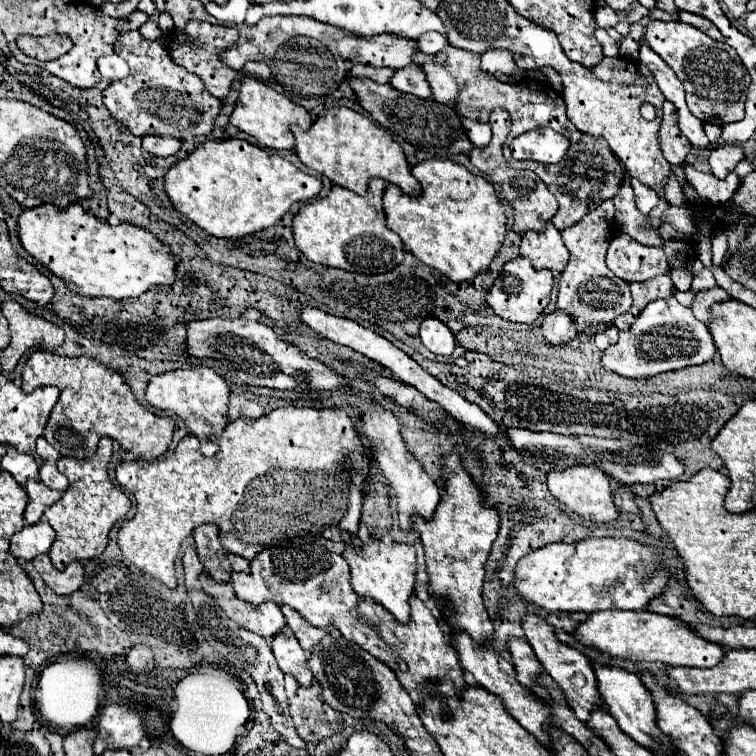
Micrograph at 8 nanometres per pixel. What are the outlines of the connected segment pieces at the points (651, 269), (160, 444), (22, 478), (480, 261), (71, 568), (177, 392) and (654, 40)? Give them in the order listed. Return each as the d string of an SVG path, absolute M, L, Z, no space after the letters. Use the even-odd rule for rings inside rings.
M617 233L611 241L611 247L607 251L607 267L627 283L647 281L671 271L667 257L663 257L663 249L639 245L625 233Z
M35 351L25 363L21 387L25 393L31 393L43 385L55 385L61 391L43 437L63 457L91 457L97 449L97 441L111 437L123 449L151 461L161 457L171 443L175 429L173 419L147 411L129 389L125 377L93 357L61 357L49 351Z
M9 447L1 461L1 469L9 471L19 485L25 485L27 479L39 479L39 467L35 459L27 453L19 453L15 447Z
M427 159L413 167L413 177L421 183L423 191L419 197L405 195L399 187L387 185L383 193L383 211L387 219L387 227L395 231L403 245L425 265L445 273L451 281L467 281L475 275L489 269L489 263L497 255L505 233L507 233L507 217L505 209L493 189L483 177L473 175L467 167L451 161L451 159Z
M39 555L33 559L35 569L41 573L43 581L57 593L57 595L69 595L77 591L83 585L83 565L79 561L73 561L67 565L65 571L57 571L49 559L49 555Z
M191 367L191 369L175 369L161 375L151 377L147 385L147 401L149 405L179 415L189 431L201 441L201 453L213 457L219 451L219 437L229 423L229 385L225 379L209 367Z
M651 21L645 31L645 43L675 71L683 83L689 79L689 85L685 85L687 107L697 119L713 125L727 125L743 119L749 73L739 61L735 49L681 21Z

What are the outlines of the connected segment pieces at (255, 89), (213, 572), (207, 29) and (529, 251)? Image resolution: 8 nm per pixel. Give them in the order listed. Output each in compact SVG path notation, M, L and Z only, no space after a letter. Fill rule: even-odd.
M245 77L241 81L239 97L237 97L237 103L235 103L235 109L229 117L229 121L237 129L251 135L259 145L269 147L269 149L293 149L295 139L291 133L291 125L295 123L301 129L309 129L313 125L313 117L309 115L307 109L303 109L301 105L293 103L289 97L277 93L275 89L271 89L269 85L265 85L259 79L253 79L253 77Z
M207 523L207 525L195 527L193 539L195 539L195 549L201 563L205 565L207 573L215 581L229 581L231 573L249 569L247 559L233 553L225 553L225 549L219 543L219 529L215 525Z
M187 21L187 25L183 29L173 29L169 33L165 33L165 47L171 55L171 61L185 67L189 73L197 75L207 91L213 97L227 97L233 79L237 77L237 71L229 69L223 61L221 61L221 53L225 49L229 49L229 45L233 45L237 41L239 33L233 27L223 27L223 25L211 25L211 23L201 23L201 21ZM187 39L193 41L193 45L187 43Z
M549 223L543 233L525 233L521 241L521 255L529 257L535 269L549 269L553 273L561 273L569 261L569 251L553 223Z

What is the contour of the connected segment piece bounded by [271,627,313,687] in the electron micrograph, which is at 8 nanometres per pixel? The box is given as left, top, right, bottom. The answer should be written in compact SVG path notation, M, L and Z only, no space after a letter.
M283 627L279 631L279 635L273 637L271 649L273 649L273 655L275 655L275 659L279 663L279 669L283 673L291 673L299 681L299 685L303 685L303 687L311 685L313 675L307 667L305 651L301 649L301 645L295 639L295 635L291 633L291 629Z

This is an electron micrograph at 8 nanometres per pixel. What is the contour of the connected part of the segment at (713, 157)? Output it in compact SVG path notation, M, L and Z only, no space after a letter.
M721 145L721 147L715 147L709 153L711 173L717 179L725 179L743 157L745 155L743 155L743 149L739 145Z

